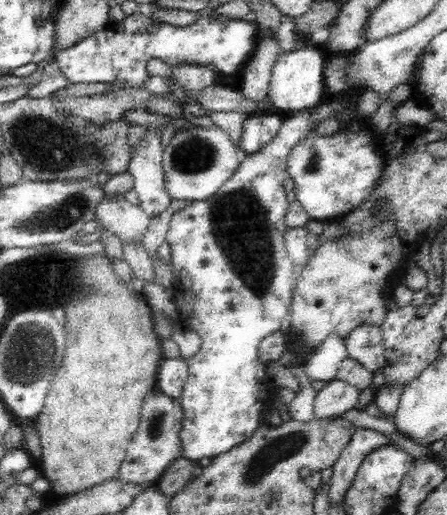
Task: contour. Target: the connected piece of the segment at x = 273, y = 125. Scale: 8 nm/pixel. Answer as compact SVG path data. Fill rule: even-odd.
M278 113L249 114L243 122L241 132L241 149L245 155L257 153L268 142L271 142L281 128L283 118Z

